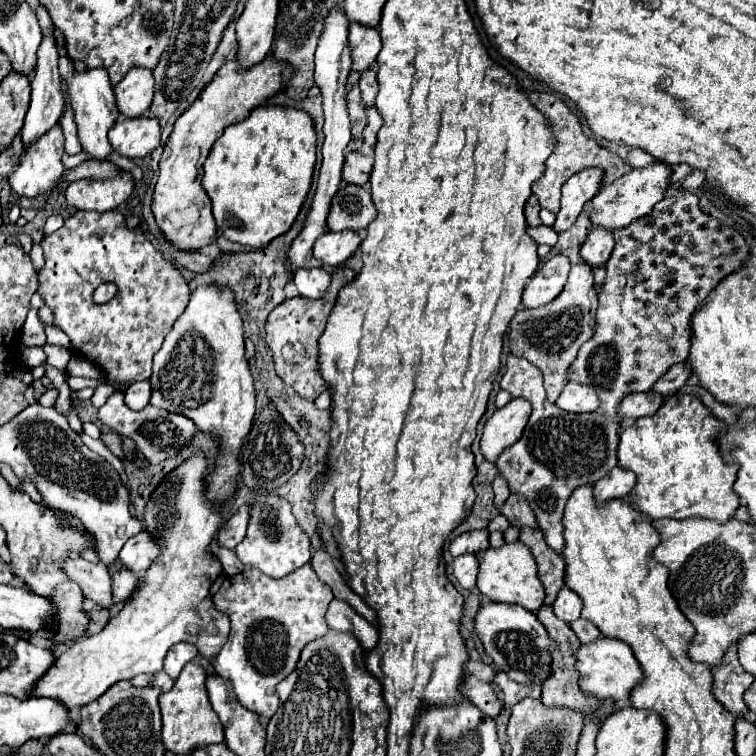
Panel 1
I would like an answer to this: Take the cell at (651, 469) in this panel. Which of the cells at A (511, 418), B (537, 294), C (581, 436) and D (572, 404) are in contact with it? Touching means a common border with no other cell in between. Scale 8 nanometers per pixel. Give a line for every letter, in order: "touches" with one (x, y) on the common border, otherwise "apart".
A: apart
B: apart
C: touches (617, 446)
D: apart

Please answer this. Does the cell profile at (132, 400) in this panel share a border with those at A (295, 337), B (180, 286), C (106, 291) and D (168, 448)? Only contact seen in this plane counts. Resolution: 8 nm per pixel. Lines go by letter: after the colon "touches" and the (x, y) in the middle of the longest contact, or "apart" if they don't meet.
A: apart
B: touches (139, 380)
C: apart
D: touches (130, 407)

